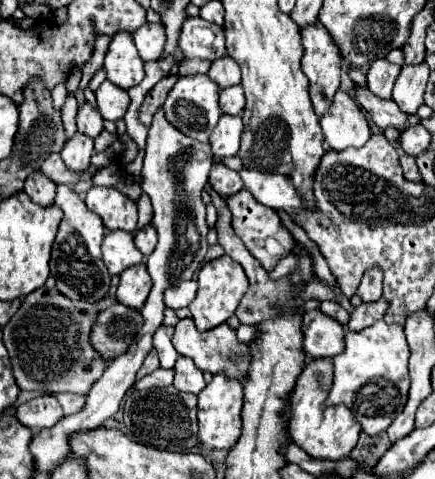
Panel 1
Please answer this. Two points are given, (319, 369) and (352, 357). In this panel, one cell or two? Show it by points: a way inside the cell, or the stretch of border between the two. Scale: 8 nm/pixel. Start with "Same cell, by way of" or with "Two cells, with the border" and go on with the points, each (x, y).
Two cells, with the border (332, 359), (334, 378), (326, 403), (328, 405), (339, 405), (341, 403), (349, 408), (355, 420), (361, 425), (362, 433)

